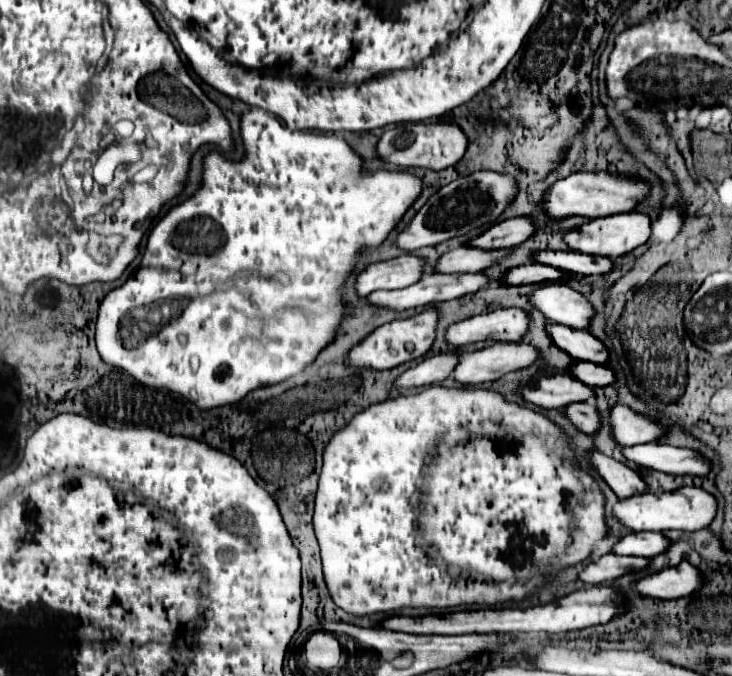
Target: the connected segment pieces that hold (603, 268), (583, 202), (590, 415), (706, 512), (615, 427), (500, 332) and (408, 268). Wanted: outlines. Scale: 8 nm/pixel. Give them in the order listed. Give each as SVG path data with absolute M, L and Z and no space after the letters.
M536 251L532 253L532 261L576 275L606 275L612 269L610 259L584 255L576 251Z
M574 173L566 179L558 179L552 183L546 193L542 195L538 207L550 219L568 219L570 215L580 215L588 219L608 217L616 213L632 211L646 195L650 187L644 181L628 179L622 175L608 175L608 173Z
M580 401L580 403L574 403L574 405L566 405L564 415L570 421L570 425L576 427L578 431L582 431L582 433L592 435L600 427L600 415L598 415L594 403L588 403L588 401L582 403Z
M680 487L676 491L664 491L664 493L646 491L634 497L618 499L612 507L612 517L630 531L666 531L666 529L696 531L708 527L714 515L716 515L716 499L700 487Z
M614 405L610 409L610 427L612 427L612 437L620 447L650 443L662 437L664 433L664 425L640 413L634 413L626 405Z
M498 309L452 323L446 329L446 343L452 349L462 349L478 341L520 341L526 329L528 315L522 309Z
M402 255L390 261L372 263L356 277L356 295L366 297L378 289L402 289L424 275L424 261L414 255Z

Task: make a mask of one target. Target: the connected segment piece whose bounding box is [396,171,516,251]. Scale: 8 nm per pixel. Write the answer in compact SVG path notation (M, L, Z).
M478 171L468 177L460 177L450 185L442 187L426 201L426 205L414 215L414 219L406 225L406 229L398 233L396 247L404 251L416 251L426 245L438 245L446 239L466 235L468 231L482 227L484 223L496 221L504 211L504 207L514 199L514 193L516 193L514 179L502 173Z

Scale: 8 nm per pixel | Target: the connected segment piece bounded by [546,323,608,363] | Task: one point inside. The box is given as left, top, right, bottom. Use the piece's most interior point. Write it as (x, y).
(580, 345)

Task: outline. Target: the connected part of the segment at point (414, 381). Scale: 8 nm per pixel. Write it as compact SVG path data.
M436 355L436 357L428 357L420 363L416 363L414 367L406 369L396 381L394 387L398 389L416 389L416 387L424 387L424 385L432 385L440 379L446 379L450 375L450 371L454 369L456 363L456 355Z

